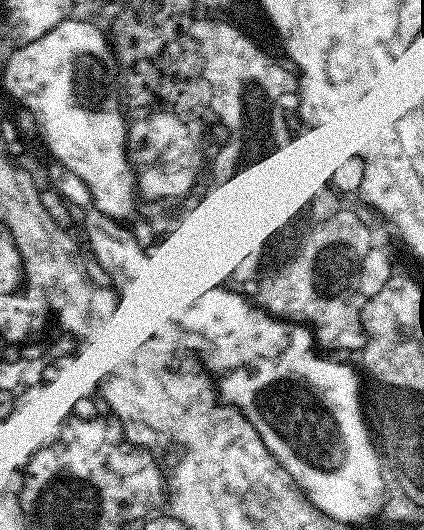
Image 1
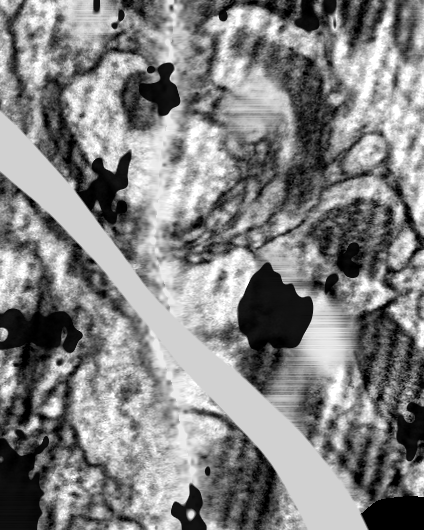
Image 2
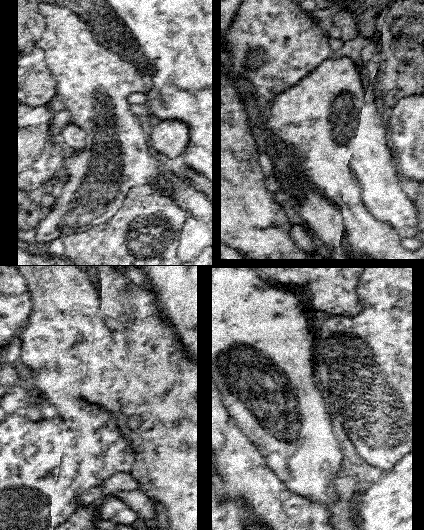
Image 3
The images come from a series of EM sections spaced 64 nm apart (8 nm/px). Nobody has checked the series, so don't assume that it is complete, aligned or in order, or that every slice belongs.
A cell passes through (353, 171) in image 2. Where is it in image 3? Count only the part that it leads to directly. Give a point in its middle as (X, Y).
(170, 138)

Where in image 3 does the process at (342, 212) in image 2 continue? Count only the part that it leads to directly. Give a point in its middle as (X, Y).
(136, 253)

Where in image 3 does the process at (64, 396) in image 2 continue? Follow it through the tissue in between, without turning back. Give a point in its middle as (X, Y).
(17, 397)

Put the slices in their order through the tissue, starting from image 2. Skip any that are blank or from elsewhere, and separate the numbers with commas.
2, 1, 3

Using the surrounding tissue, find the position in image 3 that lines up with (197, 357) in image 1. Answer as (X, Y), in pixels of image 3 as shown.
(150, 316)

